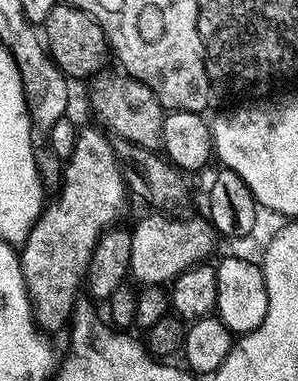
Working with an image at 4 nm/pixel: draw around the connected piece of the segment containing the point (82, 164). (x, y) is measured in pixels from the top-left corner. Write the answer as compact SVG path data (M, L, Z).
M86 127L79 132L76 147L65 162L62 188L53 198L54 205L47 204L43 208L41 217L24 238L26 246L22 253L20 249L28 309L33 324L42 325L46 333L67 328L74 312L74 298L80 293L78 268L89 266L99 237L113 222L110 220L116 213L116 206L124 197L120 162L110 149L107 138L92 130Z

